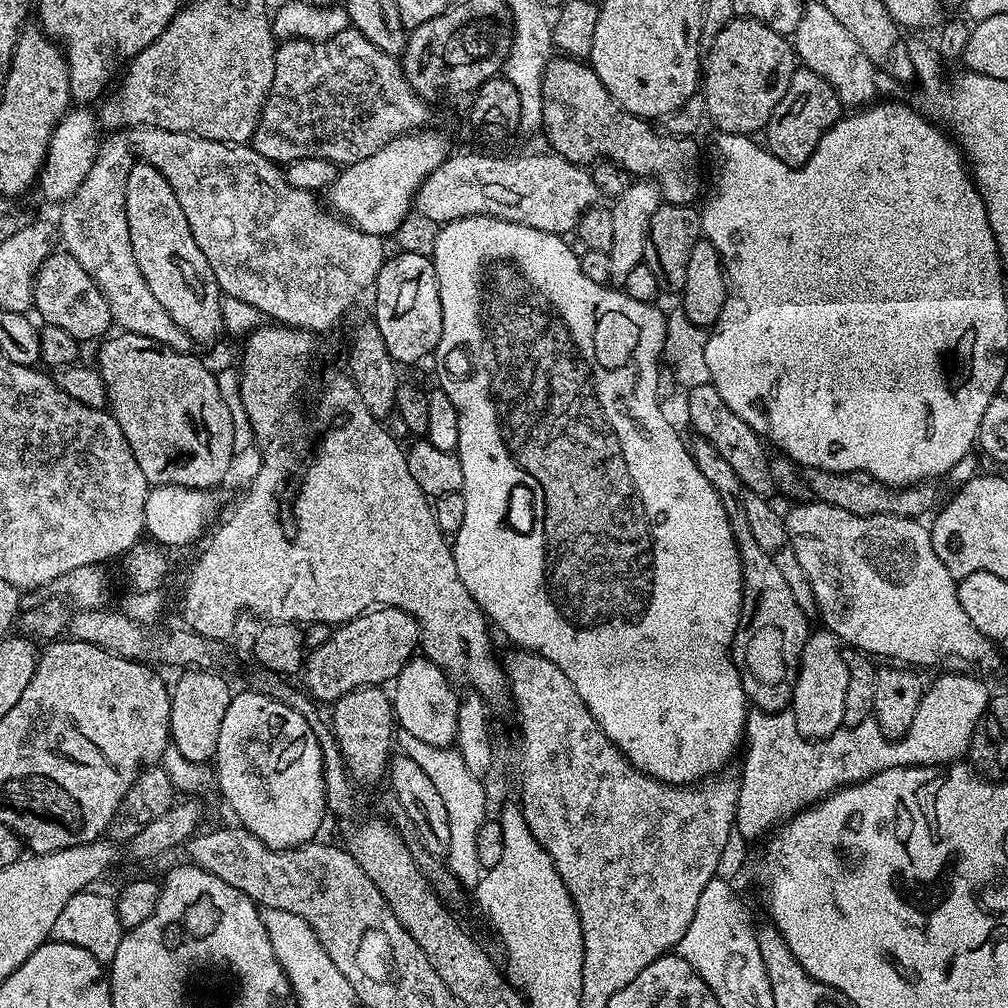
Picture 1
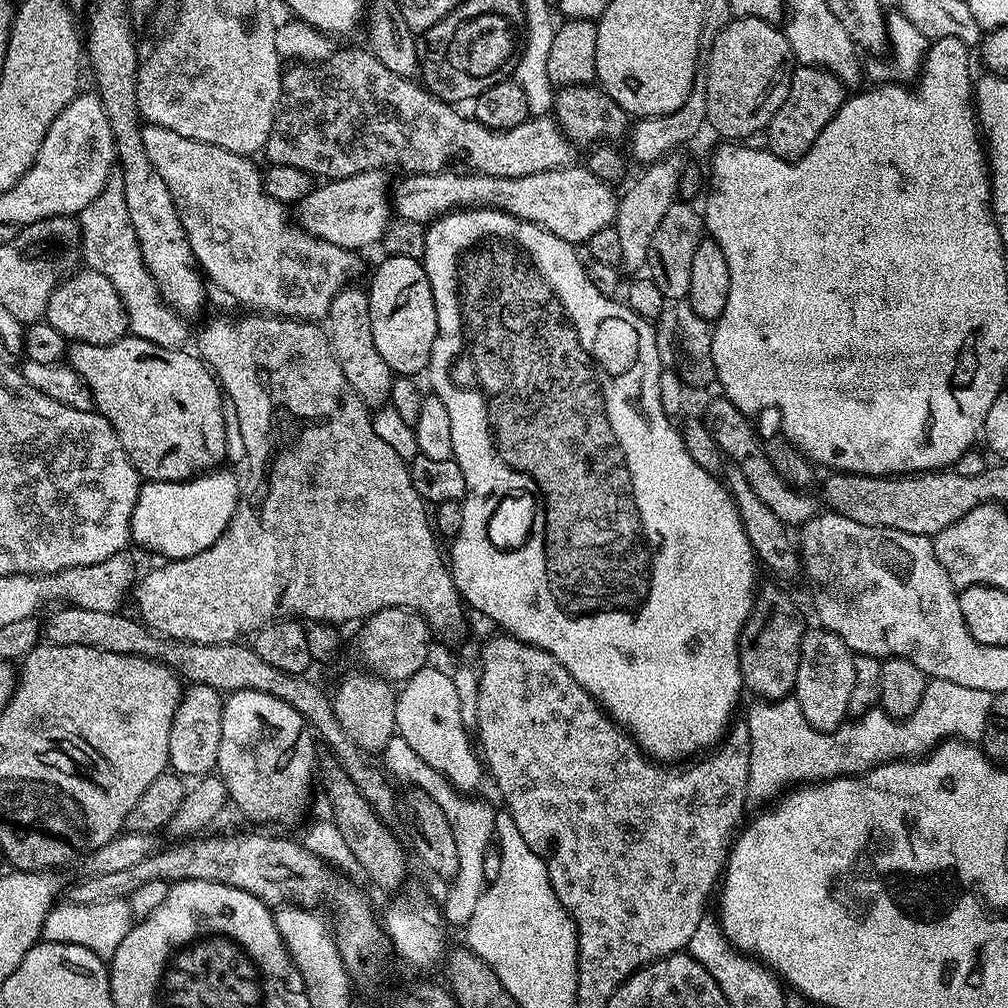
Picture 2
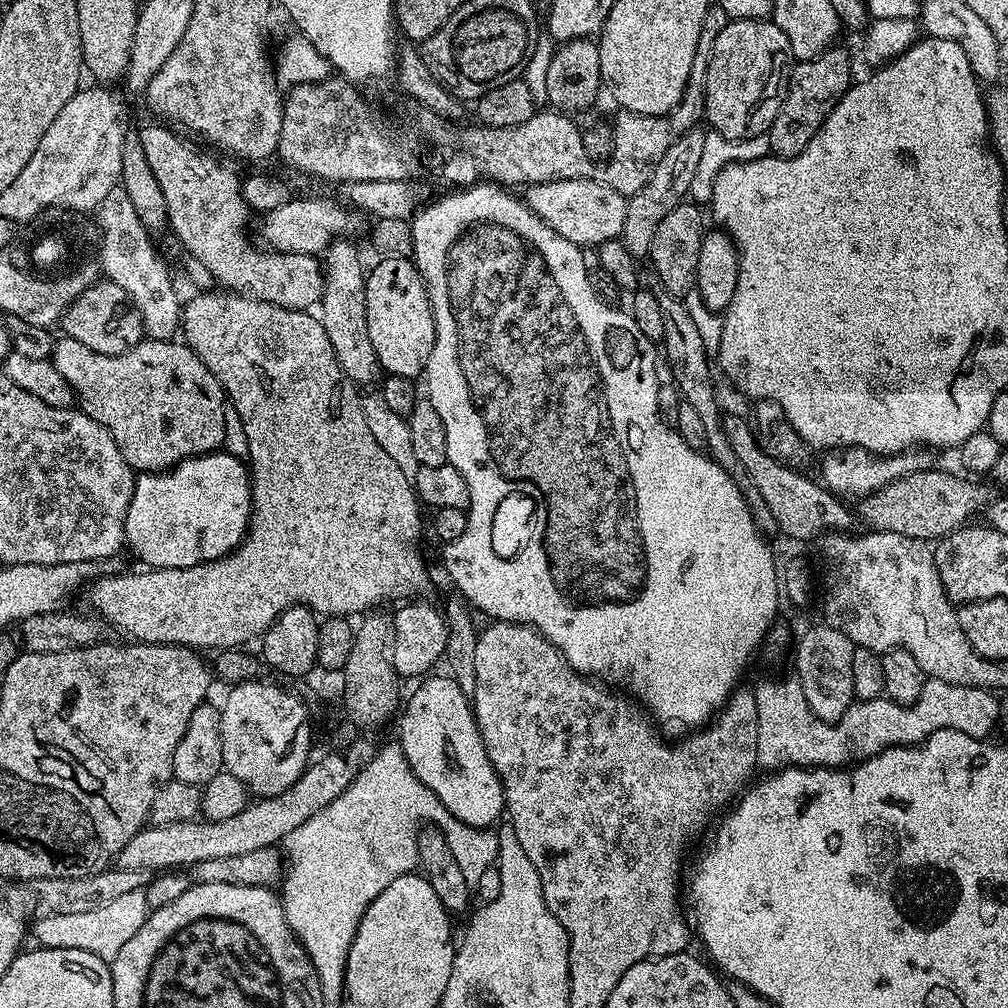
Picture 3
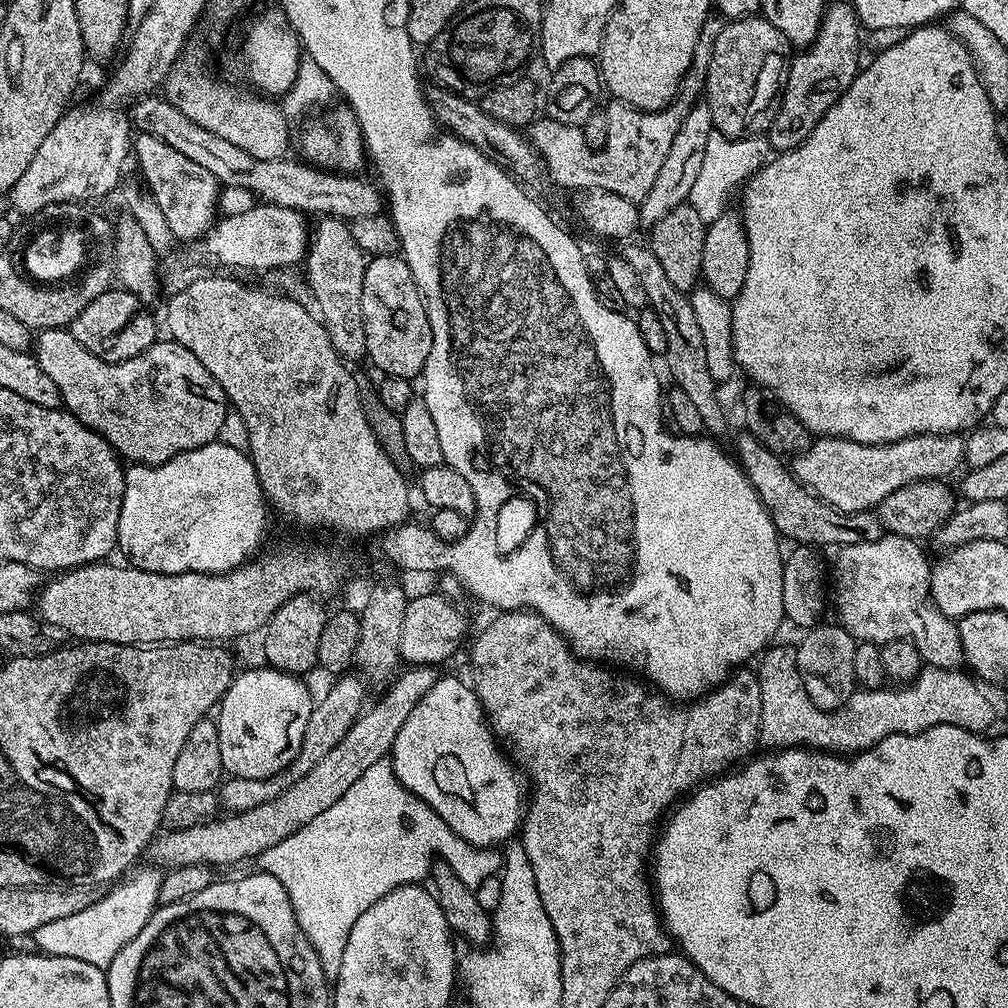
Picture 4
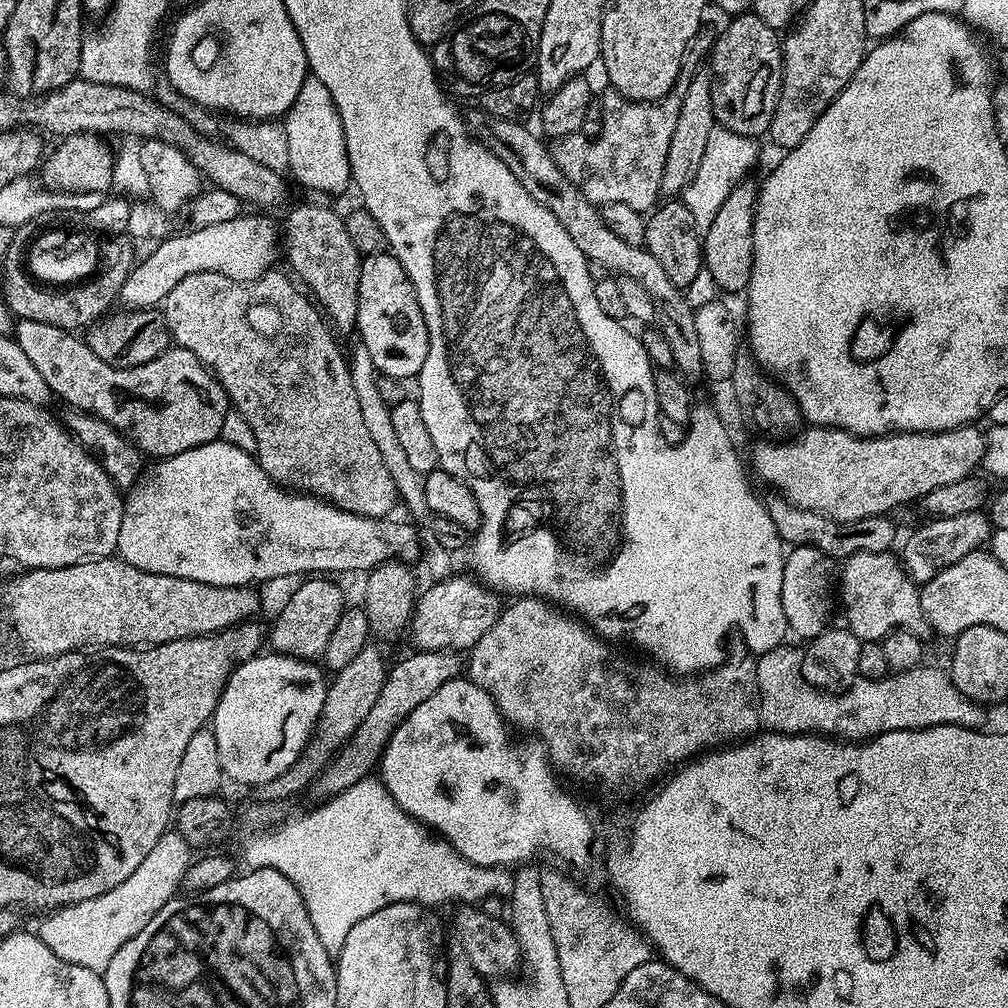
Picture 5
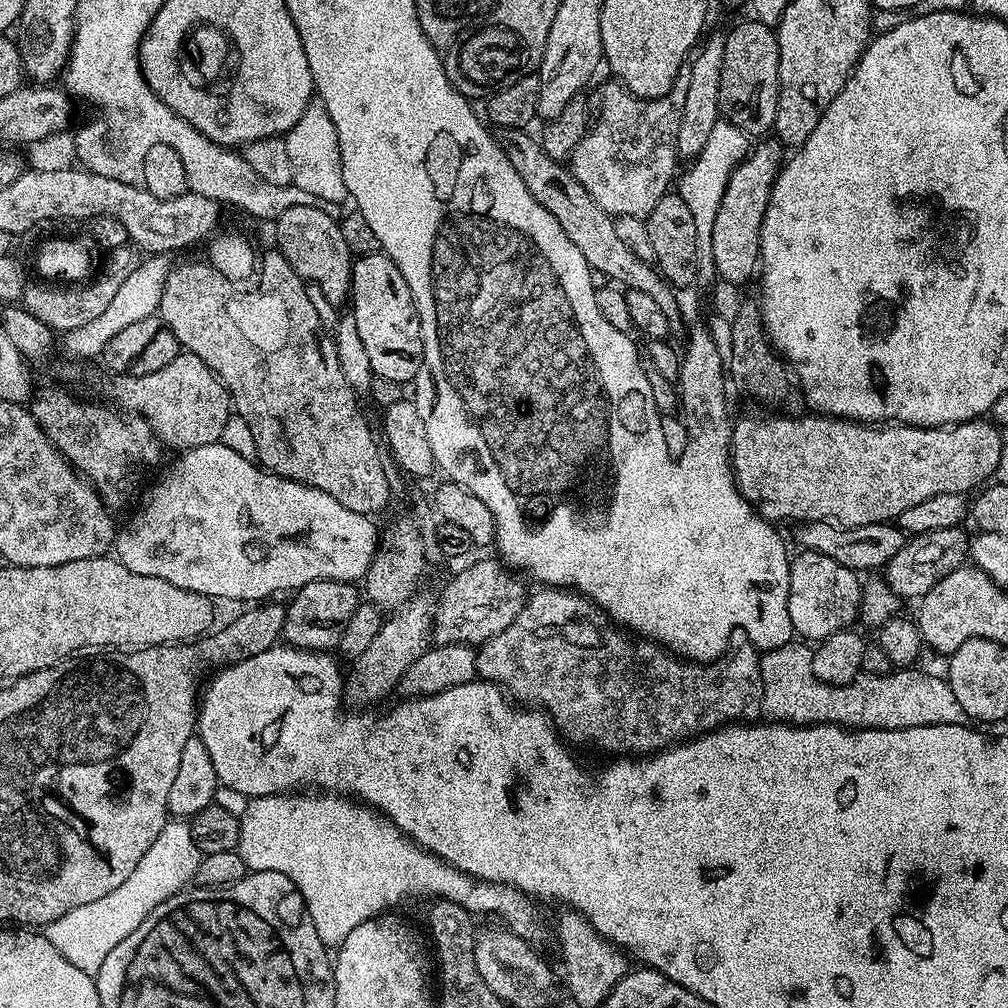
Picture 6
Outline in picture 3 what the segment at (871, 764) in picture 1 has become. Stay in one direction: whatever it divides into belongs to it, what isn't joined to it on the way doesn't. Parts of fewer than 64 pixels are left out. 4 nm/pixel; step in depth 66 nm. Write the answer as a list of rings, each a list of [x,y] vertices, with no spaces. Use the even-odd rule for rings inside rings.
[[[795,678],[789,680],[764,680],[755,685],[758,702],[758,765],[764,770],[781,768],[846,768],[855,766],[861,760],[868,760],[888,748],[898,748],[909,744],[921,744],[930,734],[938,730],[953,728],[962,730],[962,734],[970,734],[975,740],[985,739],[988,731],[997,727],[1000,718],[1000,702],[995,691],[986,688],[958,686],[941,680],[925,679],[922,694],[912,704],[899,704],[884,696],[873,700],[856,700],[842,714],[838,721],[823,720],[810,710],[810,706],[802,702],[802,686]]]

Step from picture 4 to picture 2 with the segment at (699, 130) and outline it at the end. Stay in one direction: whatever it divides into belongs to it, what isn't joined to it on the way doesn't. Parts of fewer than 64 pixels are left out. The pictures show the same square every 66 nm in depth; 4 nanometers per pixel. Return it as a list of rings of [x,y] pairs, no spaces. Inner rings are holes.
[[[669,154],[664,159],[647,165],[641,171],[644,173],[625,190],[624,196],[622,192],[619,197],[614,226],[618,230],[618,238],[622,245],[620,264],[625,273],[627,273],[626,271],[636,272],[639,268],[643,269],[647,265],[650,254],[650,238],[654,238],[654,230],[658,230],[658,222],[662,222],[666,210],[670,210],[670,206],[677,203],[678,193],[682,188],[680,171],[683,168],[684,164],[676,157],[676,154]]]

